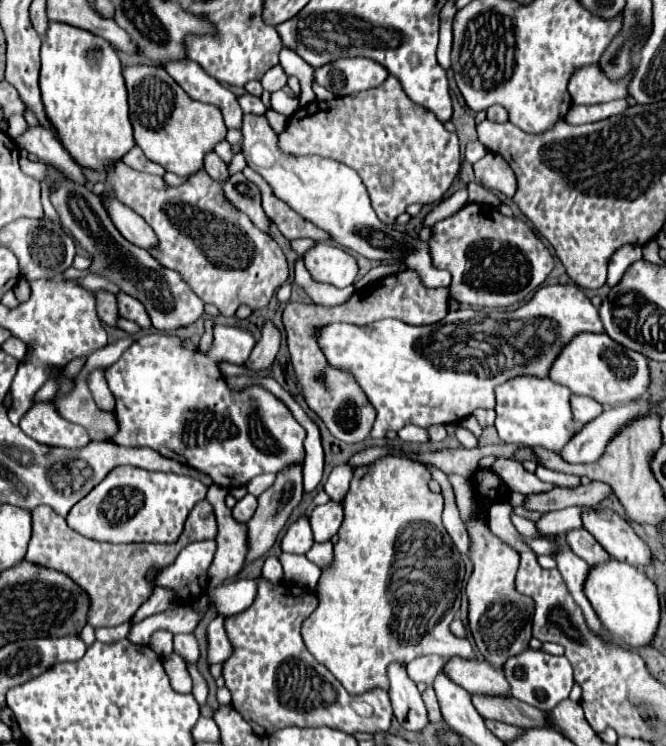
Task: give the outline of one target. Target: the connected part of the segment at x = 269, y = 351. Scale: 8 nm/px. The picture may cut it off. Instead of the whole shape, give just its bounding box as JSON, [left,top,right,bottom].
[245,320,281,370]

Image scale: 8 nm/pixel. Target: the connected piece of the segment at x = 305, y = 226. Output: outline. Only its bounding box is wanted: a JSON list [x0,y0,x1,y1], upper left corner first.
[243,166,333,244]

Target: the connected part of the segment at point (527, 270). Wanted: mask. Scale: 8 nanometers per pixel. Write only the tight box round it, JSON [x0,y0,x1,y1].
[429,204,553,308]

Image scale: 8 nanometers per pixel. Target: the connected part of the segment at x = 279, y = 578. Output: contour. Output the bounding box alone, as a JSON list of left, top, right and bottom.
[263,556,283,584]

